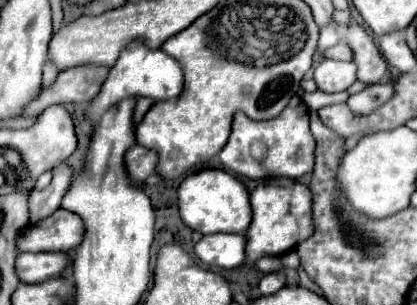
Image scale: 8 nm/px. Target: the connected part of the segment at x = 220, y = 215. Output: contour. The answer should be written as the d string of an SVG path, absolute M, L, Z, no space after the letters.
M206 168L184 178L178 188L178 208L184 224L202 234L210 232L246 232L252 220L248 190L232 174L216 168Z

